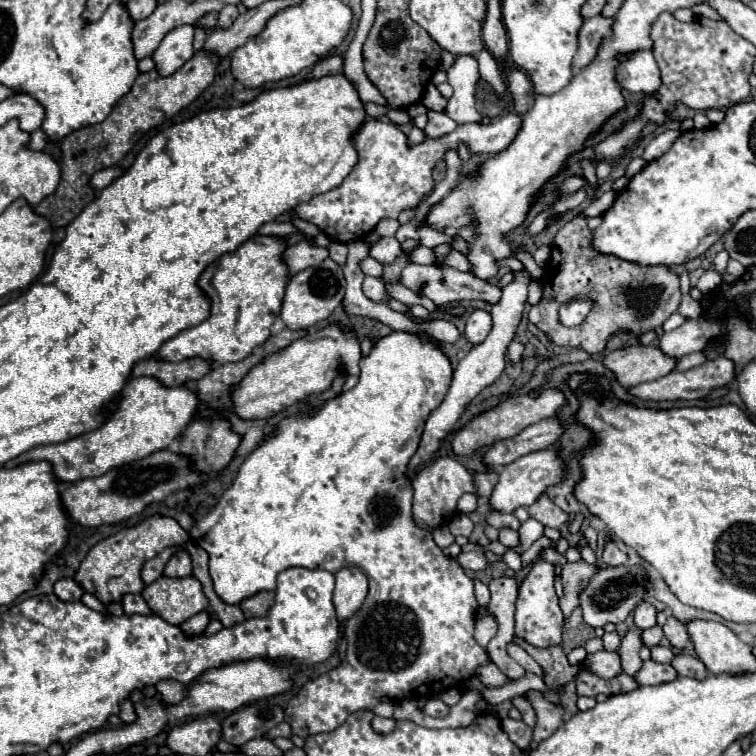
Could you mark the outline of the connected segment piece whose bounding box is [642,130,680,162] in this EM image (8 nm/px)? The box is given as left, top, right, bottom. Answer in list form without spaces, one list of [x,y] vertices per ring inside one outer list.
[[[666,130],[666,132],[654,136],[654,138],[650,140],[650,144],[644,148],[642,158],[644,158],[646,162],[650,162],[650,160],[662,156],[664,152],[670,150],[670,146],[674,144],[674,140],[676,140],[678,136],[680,136],[680,130]]]

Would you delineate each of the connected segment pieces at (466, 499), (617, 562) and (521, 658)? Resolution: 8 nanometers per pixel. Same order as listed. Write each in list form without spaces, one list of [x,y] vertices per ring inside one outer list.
[[[473,493],[462,495],[458,501],[458,510],[464,512],[464,514],[468,514],[468,512],[472,512],[474,508],[477,508],[477,496]]]
[[[608,542],[602,554],[602,562],[608,566],[622,566],[628,560],[628,554],[620,548],[618,542]]]
[[[510,644],[510,646],[508,646],[508,654],[510,654],[526,672],[532,672],[532,674],[536,674],[536,676],[544,676],[542,666],[540,666],[532,656],[528,656],[520,646]]]

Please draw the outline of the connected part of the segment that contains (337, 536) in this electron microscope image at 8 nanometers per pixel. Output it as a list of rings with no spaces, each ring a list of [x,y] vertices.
[[[390,332],[388,336],[380,338],[374,344],[374,348],[370,350],[368,356],[362,356],[362,360],[360,360],[360,380],[350,392],[342,392],[336,398],[326,400],[316,410],[306,408],[306,410],[296,412],[294,416],[286,416],[284,420],[280,420],[274,434],[270,438],[266,438],[262,444],[258,444],[258,448],[252,454],[246,456],[246,460],[240,466],[230,490],[224,492],[224,496],[214,506],[214,510],[210,514],[206,514],[202,520],[198,520],[190,530],[192,540],[196,544],[200,544],[210,554],[210,576],[214,580],[216,594],[222,600],[228,600],[228,604],[238,604],[240,600],[244,600],[244,596],[252,596],[252,592],[274,590],[278,572],[282,572],[286,568],[292,568],[292,566],[322,568],[322,570],[328,570],[332,573],[336,573],[343,567],[358,566],[362,572],[366,572],[366,576],[370,580],[370,592],[368,592],[366,604],[362,604],[362,608],[346,624],[348,648],[346,648],[344,660],[340,662],[338,668],[334,668],[334,670],[310,680],[308,684],[304,684],[298,690],[298,694],[294,694],[290,698],[288,706],[284,708],[284,720],[292,726],[292,734],[296,734],[296,736],[306,738],[310,734],[318,734],[318,732],[330,732],[330,730],[338,728],[352,712],[374,710],[380,702],[396,704],[404,698],[428,696],[434,690],[434,686],[438,684],[438,680],[440,680],[440,692],[444,692],[450,686],[462,686],[464,680],[474,676],[474,670],[480,664],[488,662],[486,650],[480,648],[474,640],[474,620],[476,620],[476,606],[478,604],[476,604],[476,598],[474,598],[472,578],[468,578],[464,574],[464,570],[460,568],[460,564],[456,564],[454,558],[446,556],[436,546],[430,532],[424,532],[422,528],[416,528],[416,524],[412,524],[412,486],[410,486],[410,478],[406,476],[406,466],[408,466],[408,460],[412,458],[412,454],[418,448],[418,442],[420,442],[420,436],[422,436],[424,422],[426,422],[428,414],[444,400],[444,396],[450,388],[450,382],[452,382],[452,364],[450,364],[448,356],[442,352],[440,344],[434,338],[420,338],[420,336],[410,334],[410,332]]]

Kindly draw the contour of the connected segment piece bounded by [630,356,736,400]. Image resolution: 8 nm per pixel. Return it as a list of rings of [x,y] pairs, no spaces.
[[[718,356],[718,358],[708,360],[702,366],[696,366],[692,370],[686,370],[686,372],[674,370],[668,376],[662,376],[658,380],[638,384],[638,386],[630,388],[630,394],[638,396],[642,400],[696,400],[696,398],[708,396],[716,388],[724,388],[724,386],[732,384],[734,374],[736,374],[736,364],[732,360],[728,360],[726,356]]]

